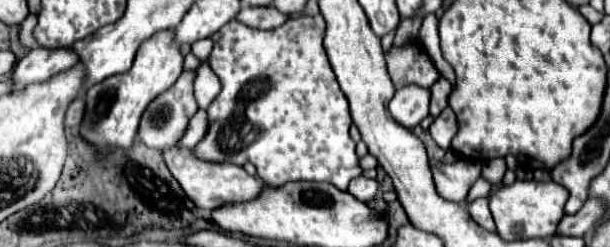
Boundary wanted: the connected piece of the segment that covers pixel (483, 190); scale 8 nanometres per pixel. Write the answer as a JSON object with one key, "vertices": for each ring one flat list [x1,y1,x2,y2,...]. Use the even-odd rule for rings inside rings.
{"vertices":[[480,177,480,179,472,185,472,189,470,189,470,195,468,195,470,199,466,199,466,205,470,205,472,201,476,201,476,199,480,199,480,197,488,197,488,195,490,195,490,189,492,189,492,185]]}

